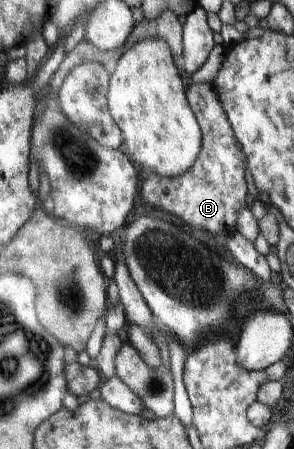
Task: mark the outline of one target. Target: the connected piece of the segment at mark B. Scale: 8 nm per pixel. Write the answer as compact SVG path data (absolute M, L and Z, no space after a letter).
M211 83L191 84L191 87L187 88L187 101L202 133L197 159L184 174L177 177L151 173L141 185L141 193L145 203L159 207L173 217L179 217L189 227L207 231L215 237L227 237L236 232L239 212L246 207L247 167L244 152Z

